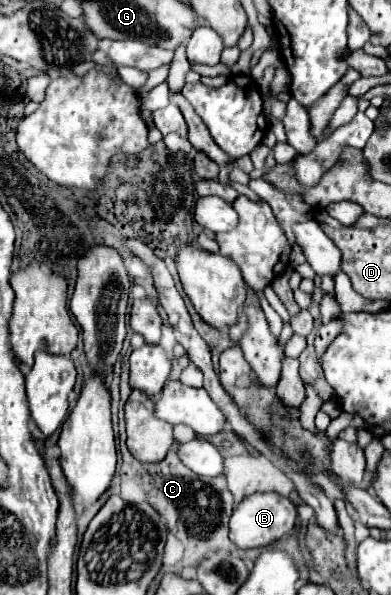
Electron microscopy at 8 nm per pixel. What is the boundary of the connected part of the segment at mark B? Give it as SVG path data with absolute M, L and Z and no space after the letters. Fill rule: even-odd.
M255 492L247 498L243 498L231 516L229 522L229 538L239 546L239 548L261 548L277 542L283 534L291 532L297 520L295 506L289 498L277 494L277 492Z

